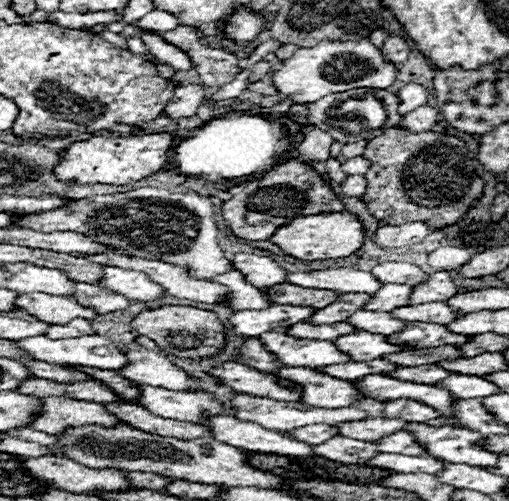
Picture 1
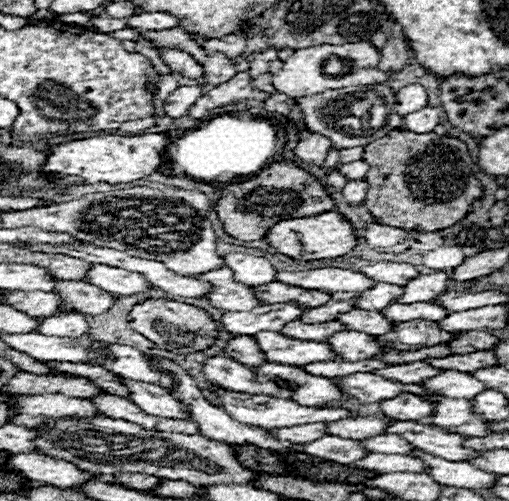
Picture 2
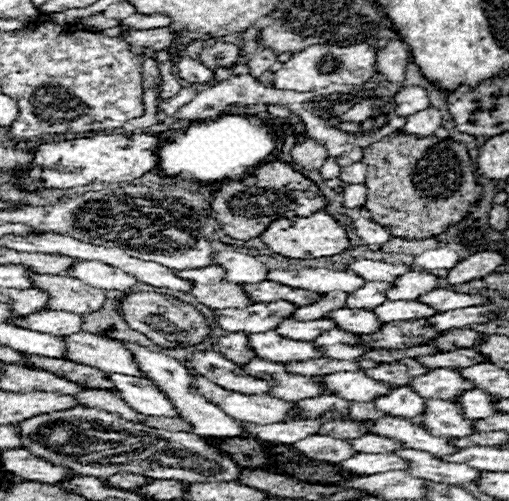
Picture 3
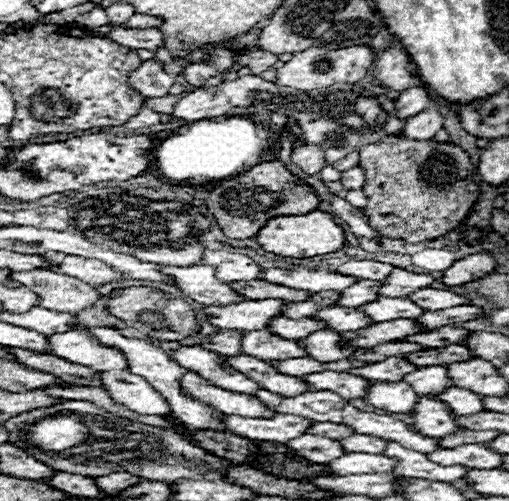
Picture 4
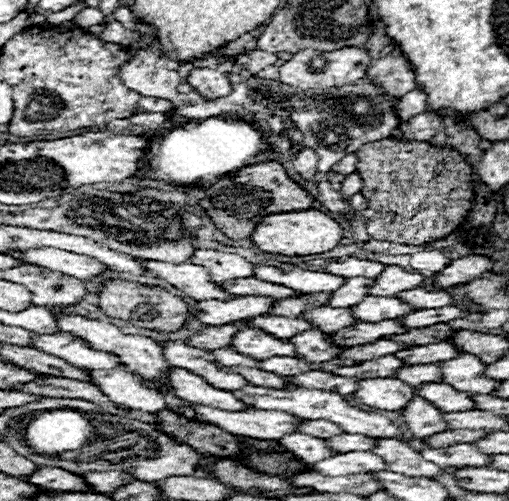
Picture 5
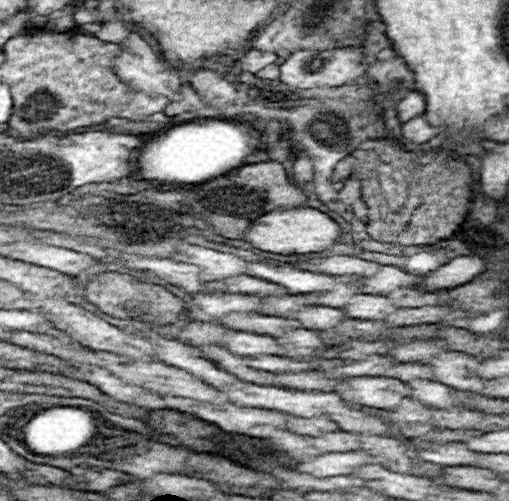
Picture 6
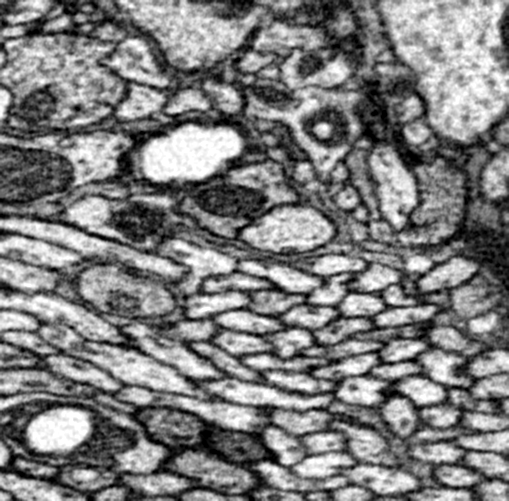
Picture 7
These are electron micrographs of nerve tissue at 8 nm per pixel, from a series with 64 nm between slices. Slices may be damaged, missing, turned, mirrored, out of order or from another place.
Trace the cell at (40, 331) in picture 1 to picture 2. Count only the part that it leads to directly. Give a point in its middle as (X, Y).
(5, 320)

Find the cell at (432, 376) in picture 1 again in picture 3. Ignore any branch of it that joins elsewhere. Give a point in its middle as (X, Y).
(402, 373)

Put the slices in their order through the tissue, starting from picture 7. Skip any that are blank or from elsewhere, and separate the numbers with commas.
7, 6, 5, 4, 3, 2, 1

